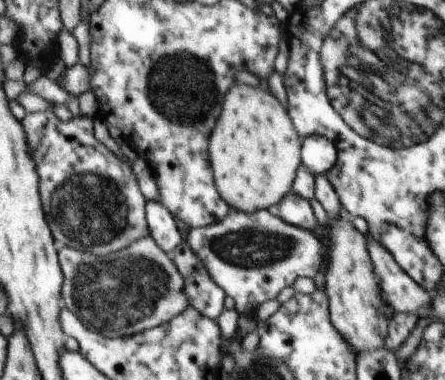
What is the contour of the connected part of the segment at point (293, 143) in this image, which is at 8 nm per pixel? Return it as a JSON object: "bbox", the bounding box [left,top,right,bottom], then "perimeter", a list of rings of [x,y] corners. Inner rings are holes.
{"bbox":[210,84,303,213],"perimeter":[[[237,84],[229,89],[229,97],[225,97],[225,109],[213,128],[210,137],[210,160],[214,169],[217,187],[225,201],[235,210],[245,213],[259,212],[264,209],[275,209],[280,201],[292,192],[293,184],[301,165],[303,139],[293,127],[289,117],[289,109],[281,103],[271,90],[256,86]]]}

